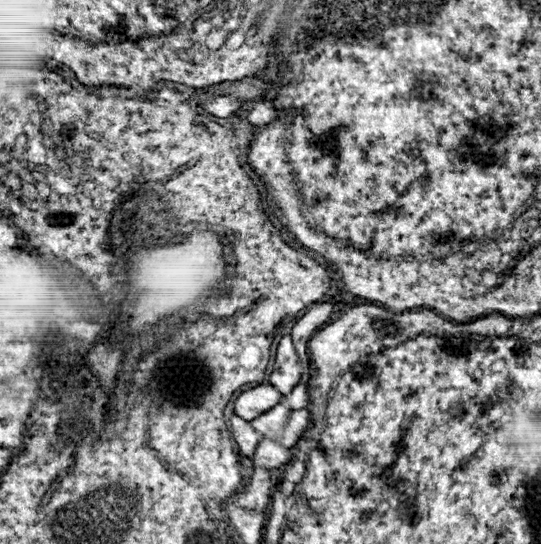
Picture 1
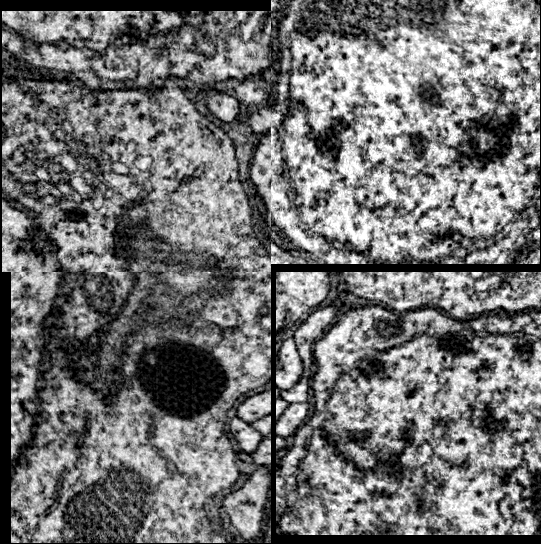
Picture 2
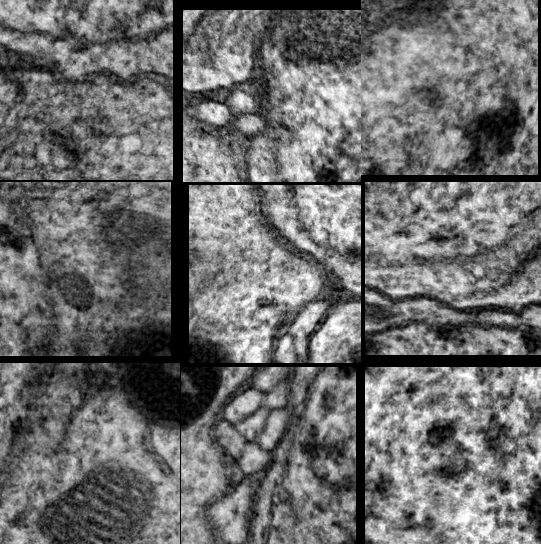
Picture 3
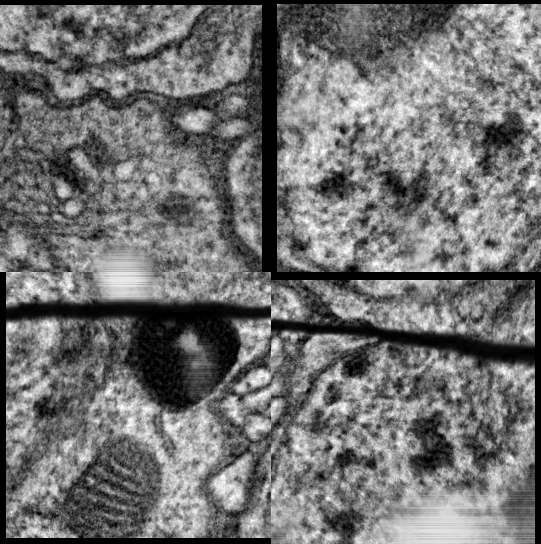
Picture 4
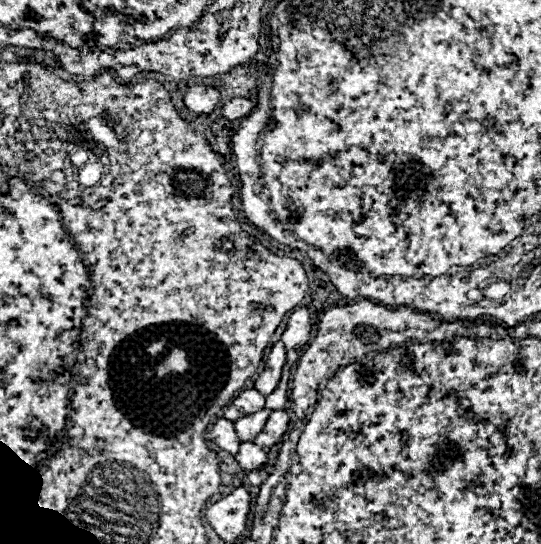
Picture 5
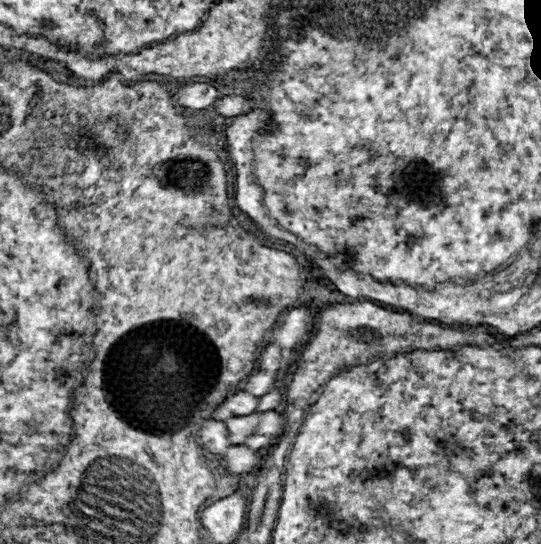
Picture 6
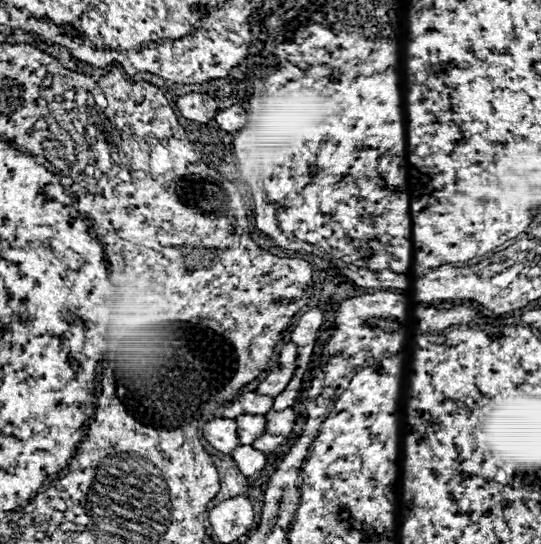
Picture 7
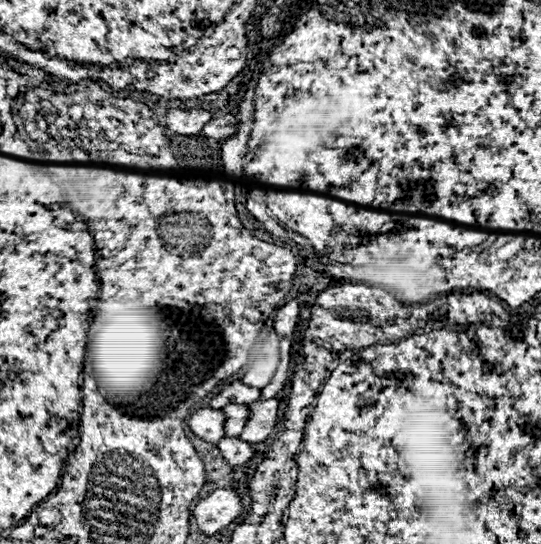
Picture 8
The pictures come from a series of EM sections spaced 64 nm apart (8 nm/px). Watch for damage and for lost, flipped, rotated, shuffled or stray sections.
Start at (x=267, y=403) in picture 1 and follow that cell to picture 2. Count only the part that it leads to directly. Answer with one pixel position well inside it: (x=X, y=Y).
(x=257, y=407)

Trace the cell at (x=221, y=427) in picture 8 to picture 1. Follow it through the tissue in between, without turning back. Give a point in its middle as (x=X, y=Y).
(x=248, y=437)

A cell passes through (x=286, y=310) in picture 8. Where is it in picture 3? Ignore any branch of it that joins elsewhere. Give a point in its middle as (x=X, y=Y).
(x=308, y=319)

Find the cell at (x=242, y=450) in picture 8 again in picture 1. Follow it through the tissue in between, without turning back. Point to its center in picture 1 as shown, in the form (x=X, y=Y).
(x=272, y=453)

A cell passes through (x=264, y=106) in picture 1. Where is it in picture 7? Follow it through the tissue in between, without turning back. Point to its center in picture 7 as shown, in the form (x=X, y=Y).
(x=236, y=118)

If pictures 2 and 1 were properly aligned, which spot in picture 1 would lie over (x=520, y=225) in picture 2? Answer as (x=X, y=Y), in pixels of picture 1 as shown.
(x=521, y=229)

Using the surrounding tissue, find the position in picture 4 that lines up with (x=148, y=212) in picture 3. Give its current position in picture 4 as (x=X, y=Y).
(x=147, y=250)

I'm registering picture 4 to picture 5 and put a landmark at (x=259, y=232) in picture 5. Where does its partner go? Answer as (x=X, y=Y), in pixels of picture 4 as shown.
(x=249, y=261)

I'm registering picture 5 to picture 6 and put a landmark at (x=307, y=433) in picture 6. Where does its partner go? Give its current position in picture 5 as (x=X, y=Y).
(x=309, y=432)

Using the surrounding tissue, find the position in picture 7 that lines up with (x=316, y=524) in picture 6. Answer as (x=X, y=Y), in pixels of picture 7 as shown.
(x=337, y=528)

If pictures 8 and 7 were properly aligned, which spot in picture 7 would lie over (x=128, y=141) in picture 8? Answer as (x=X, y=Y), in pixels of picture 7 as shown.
(x=143, y=124)

